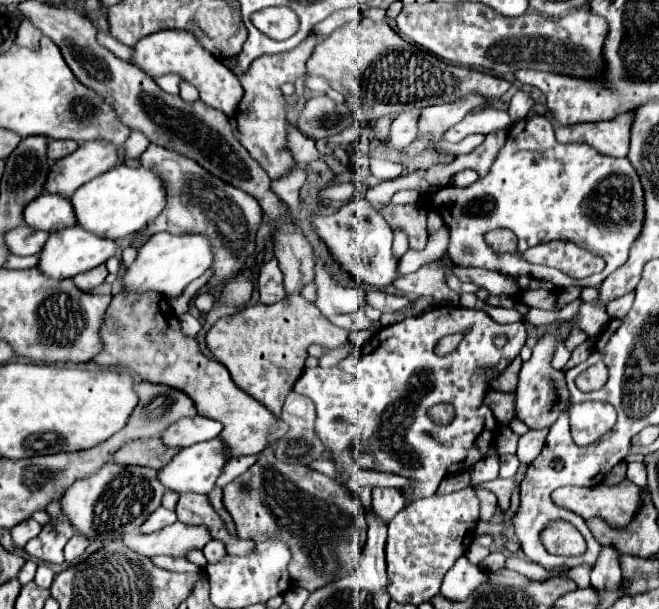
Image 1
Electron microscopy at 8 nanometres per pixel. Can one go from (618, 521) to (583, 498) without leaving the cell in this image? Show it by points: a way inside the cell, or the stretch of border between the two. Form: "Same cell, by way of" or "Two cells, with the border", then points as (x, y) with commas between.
Same cell, by way of (605, 501)

